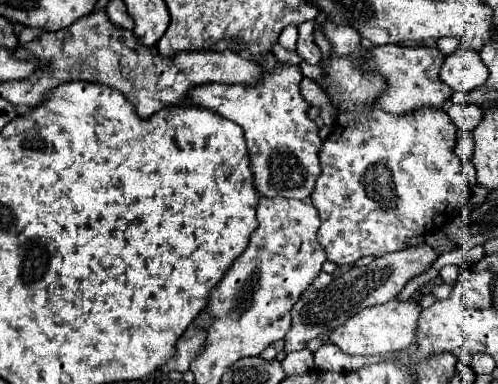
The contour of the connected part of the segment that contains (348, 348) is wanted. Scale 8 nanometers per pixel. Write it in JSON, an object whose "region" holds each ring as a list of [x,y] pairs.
{"region":[[[389,301],[383,305],[373,305],[369,309],[359,311],[351,319],[347,319],[341,327],[331,333],[331,343],[335,343],[347,355],[385,355],[403,351],[405,347],[417,343],[417,323],[421,317],[421,305],[415,301]]]}

